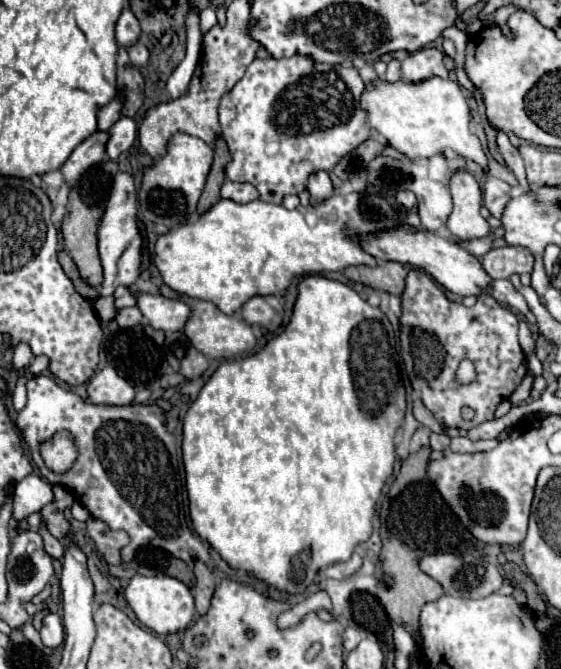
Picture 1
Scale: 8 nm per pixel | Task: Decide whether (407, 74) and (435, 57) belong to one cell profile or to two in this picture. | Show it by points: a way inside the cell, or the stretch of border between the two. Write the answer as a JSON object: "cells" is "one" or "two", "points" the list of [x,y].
{"cells":"one","points":[[416,73]]}

